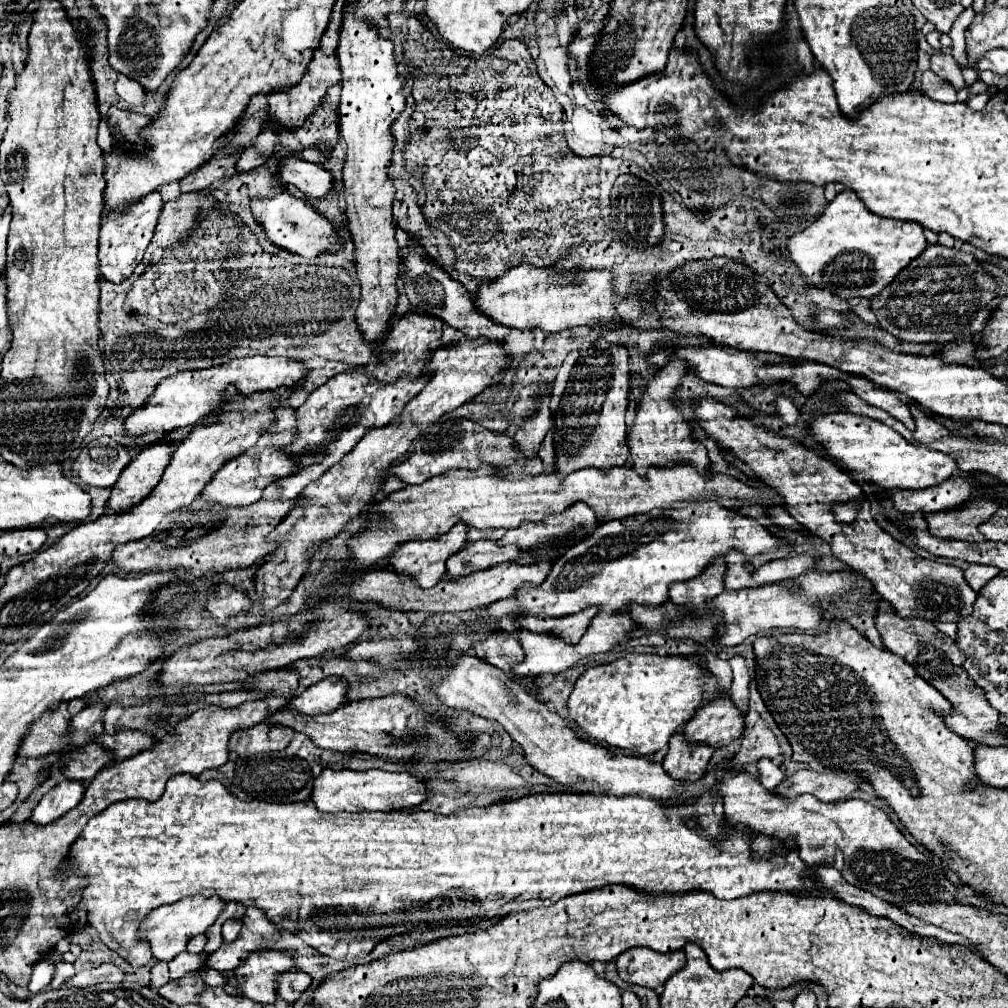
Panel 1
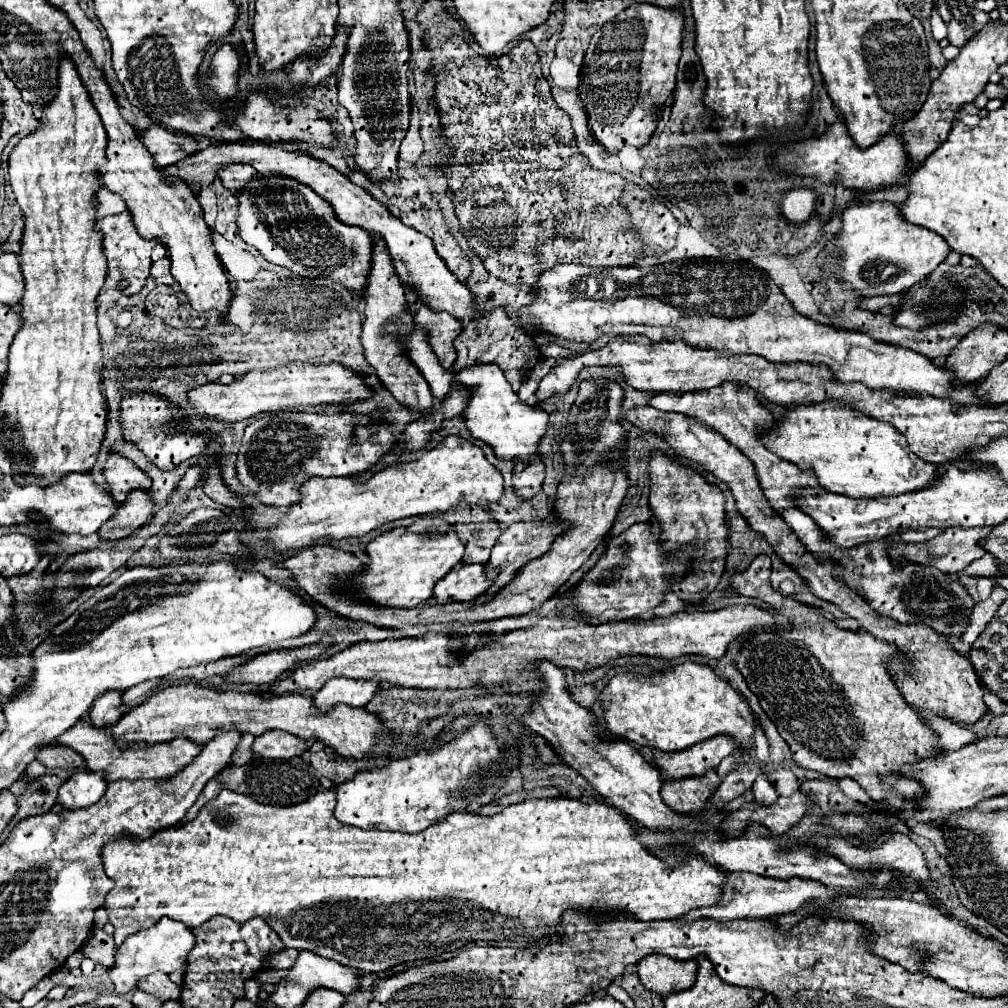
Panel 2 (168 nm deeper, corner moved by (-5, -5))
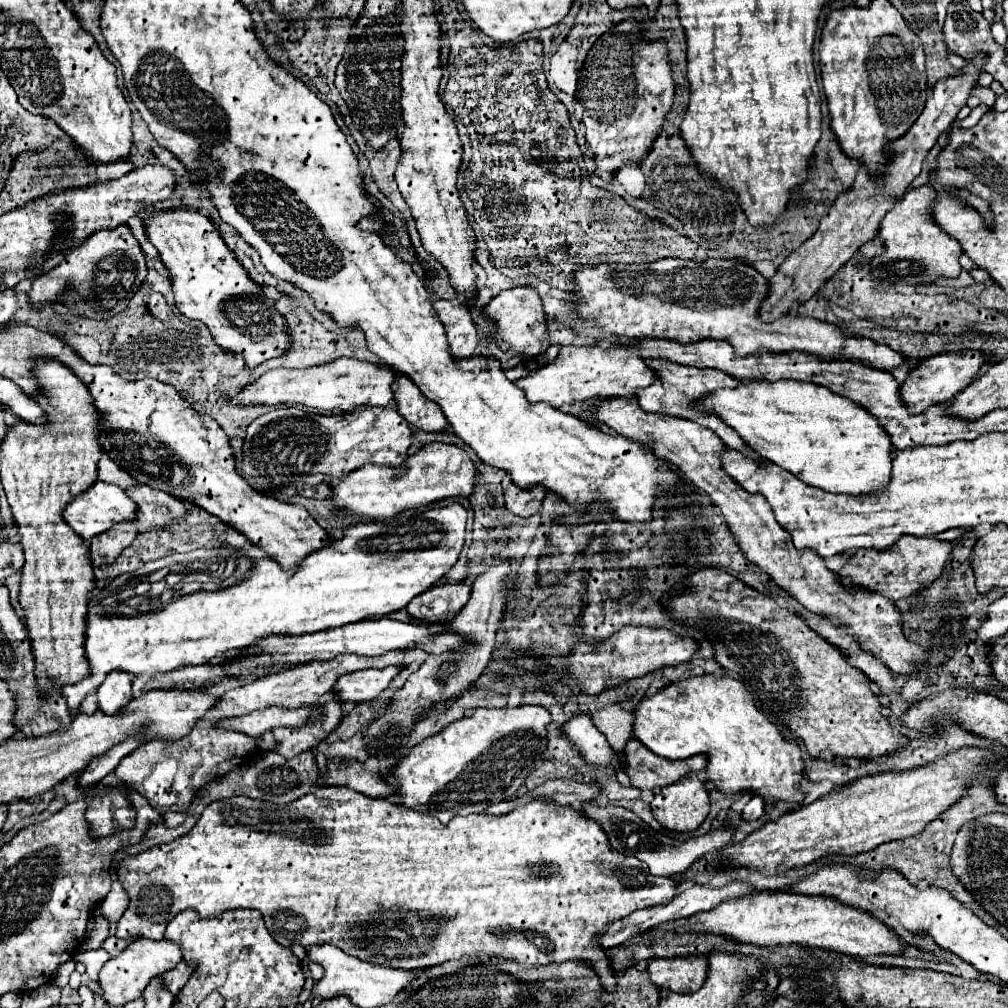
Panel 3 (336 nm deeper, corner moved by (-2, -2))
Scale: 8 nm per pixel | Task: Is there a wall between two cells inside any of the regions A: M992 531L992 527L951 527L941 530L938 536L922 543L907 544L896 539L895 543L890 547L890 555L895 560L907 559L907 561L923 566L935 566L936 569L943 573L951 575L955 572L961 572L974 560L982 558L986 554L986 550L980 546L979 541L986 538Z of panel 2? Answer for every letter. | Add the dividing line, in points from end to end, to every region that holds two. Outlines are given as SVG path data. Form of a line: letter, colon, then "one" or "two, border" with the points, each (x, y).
A: one

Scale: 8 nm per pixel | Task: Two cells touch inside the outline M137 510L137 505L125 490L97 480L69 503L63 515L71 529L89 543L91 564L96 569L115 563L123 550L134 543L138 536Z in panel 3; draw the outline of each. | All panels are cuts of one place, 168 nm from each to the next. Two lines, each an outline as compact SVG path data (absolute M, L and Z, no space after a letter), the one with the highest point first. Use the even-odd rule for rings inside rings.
M97 480L92 487L77 495L76 499L69 503L63 515L71 529L82 539L89 542L96 535L116 526L116 523L136 521L137 510L137 505L126 495L125 490L115 484L111 485Z
M124 521L116 523L116 526L93 537L88 542L93 568L104 568L104 566L115 563L123 550L129 548L136 540L137 529L136 521Z

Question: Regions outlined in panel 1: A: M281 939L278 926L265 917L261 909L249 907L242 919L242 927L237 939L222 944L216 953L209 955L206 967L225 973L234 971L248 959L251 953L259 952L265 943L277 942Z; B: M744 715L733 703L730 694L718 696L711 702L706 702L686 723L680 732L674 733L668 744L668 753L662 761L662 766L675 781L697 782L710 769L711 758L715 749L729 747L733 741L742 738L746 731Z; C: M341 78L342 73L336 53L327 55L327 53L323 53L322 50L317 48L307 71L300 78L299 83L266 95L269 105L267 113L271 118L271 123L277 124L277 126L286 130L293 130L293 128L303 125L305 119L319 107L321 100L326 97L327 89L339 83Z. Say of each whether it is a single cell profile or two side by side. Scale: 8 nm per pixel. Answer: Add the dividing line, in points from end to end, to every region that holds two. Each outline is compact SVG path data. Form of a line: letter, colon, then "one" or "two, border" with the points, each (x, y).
A: one
B: two, border (681, 731), (683, 737), (688, 742), (706, 744), (714, 750)
C: one

